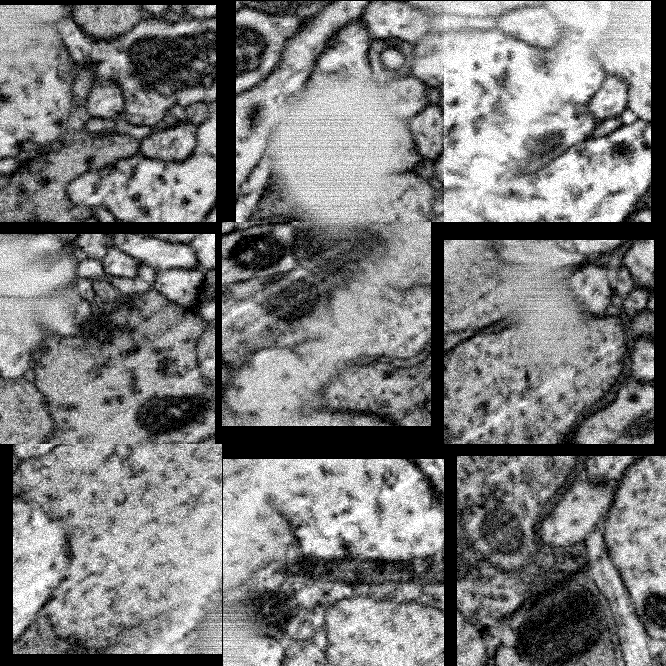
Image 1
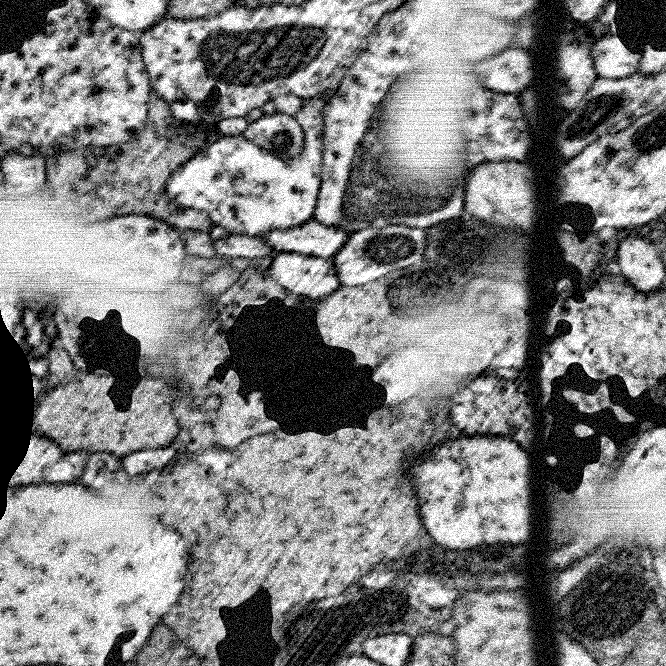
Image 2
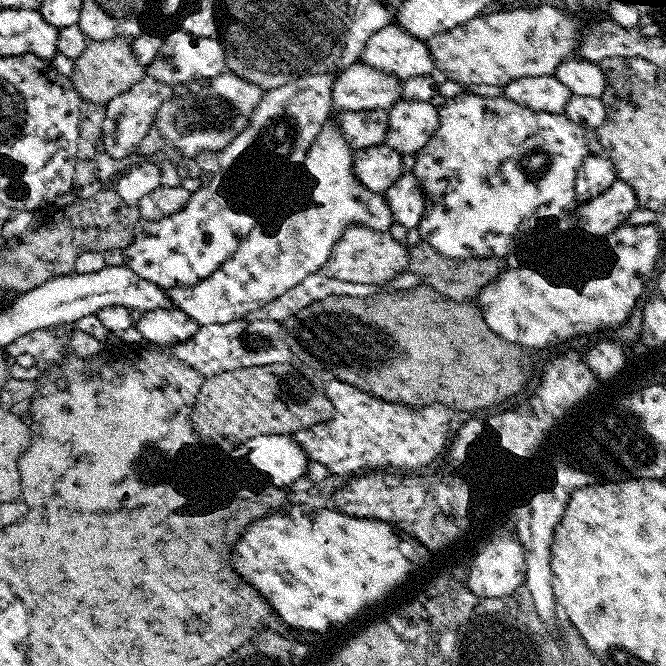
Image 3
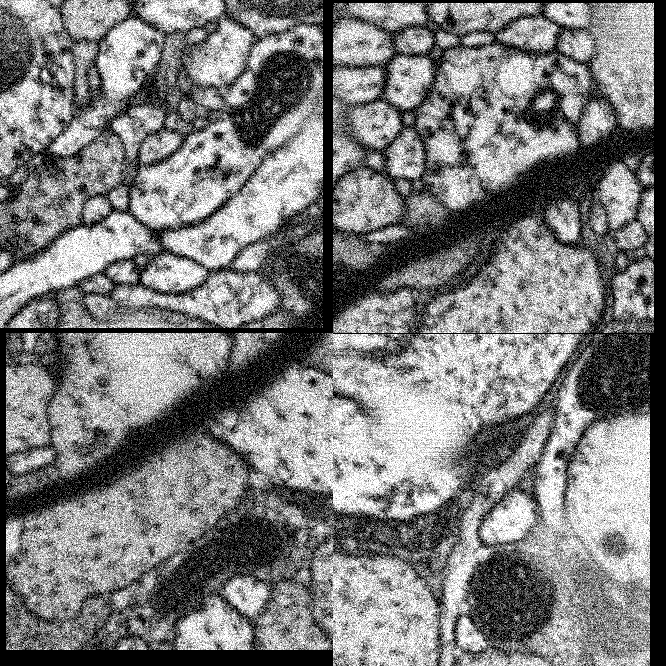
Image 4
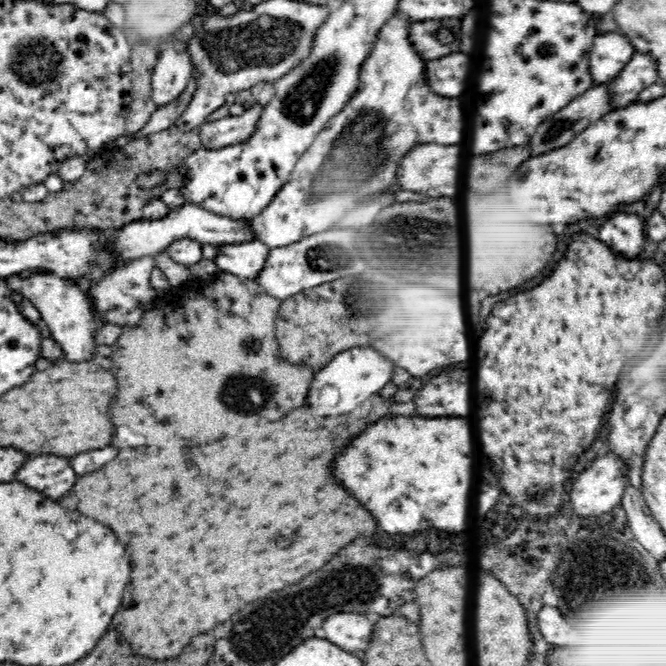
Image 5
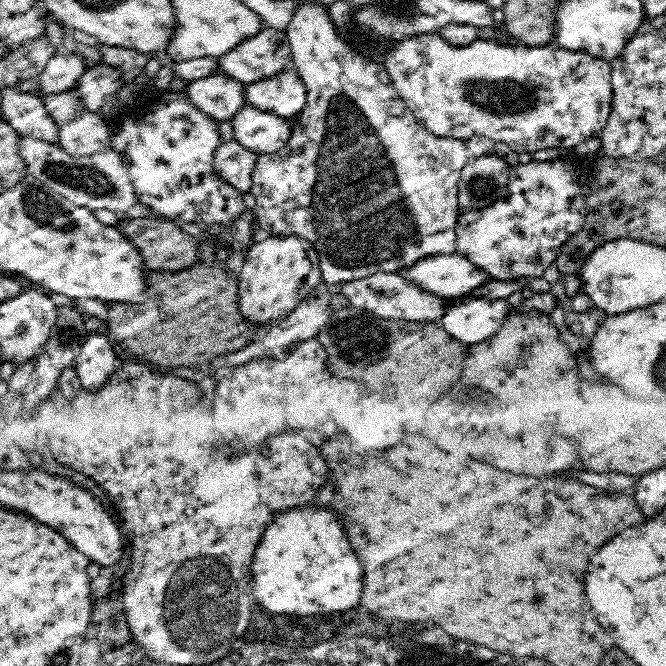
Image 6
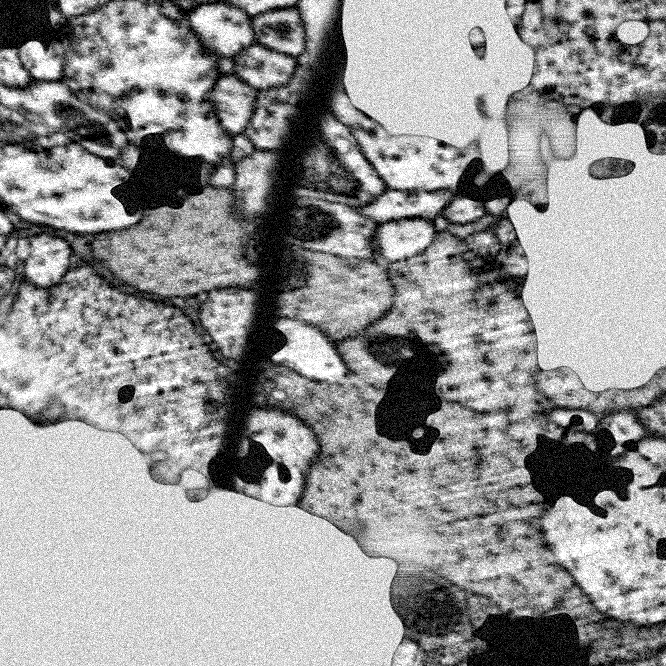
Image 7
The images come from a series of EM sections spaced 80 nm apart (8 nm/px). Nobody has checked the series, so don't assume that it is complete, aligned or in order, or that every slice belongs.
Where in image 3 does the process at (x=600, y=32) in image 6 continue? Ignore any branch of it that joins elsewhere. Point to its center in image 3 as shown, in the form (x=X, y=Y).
(x=11, y=32)

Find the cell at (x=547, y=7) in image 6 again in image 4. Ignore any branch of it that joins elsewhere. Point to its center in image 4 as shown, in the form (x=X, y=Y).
(x=94, y=5)

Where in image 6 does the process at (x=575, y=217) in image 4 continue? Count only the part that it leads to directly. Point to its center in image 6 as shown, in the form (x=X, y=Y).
(x=94, y=366)

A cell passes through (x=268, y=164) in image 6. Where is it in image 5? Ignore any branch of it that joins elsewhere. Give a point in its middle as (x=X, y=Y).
(x=355, y=159)

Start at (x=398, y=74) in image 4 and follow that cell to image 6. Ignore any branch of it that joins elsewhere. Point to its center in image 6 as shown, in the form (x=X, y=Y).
(x=216, y=97)

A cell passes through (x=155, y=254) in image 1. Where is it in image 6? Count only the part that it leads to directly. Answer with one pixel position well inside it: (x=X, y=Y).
(x=448, y=275)

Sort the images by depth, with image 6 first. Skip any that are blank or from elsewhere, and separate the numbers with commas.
6, 2, 7, 1, 5, 3, 4

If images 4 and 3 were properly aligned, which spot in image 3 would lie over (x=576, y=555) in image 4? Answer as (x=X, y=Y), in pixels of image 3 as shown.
(x=560, y=617)

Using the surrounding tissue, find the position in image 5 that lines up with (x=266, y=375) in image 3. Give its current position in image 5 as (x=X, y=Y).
(x=333, y=291)

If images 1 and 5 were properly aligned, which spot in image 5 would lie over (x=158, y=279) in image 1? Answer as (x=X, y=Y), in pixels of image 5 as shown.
(x=230, y=258)

